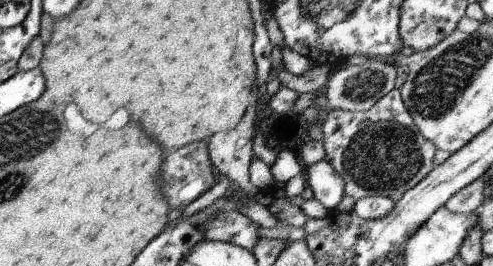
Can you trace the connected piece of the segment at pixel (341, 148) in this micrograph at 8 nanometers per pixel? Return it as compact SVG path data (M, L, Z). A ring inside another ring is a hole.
M397 87L367 111L329 110L321 129L325 159L343 178L344 195L353 199L385 196L397 201L435 167L433 155L437 147L419 133Z

